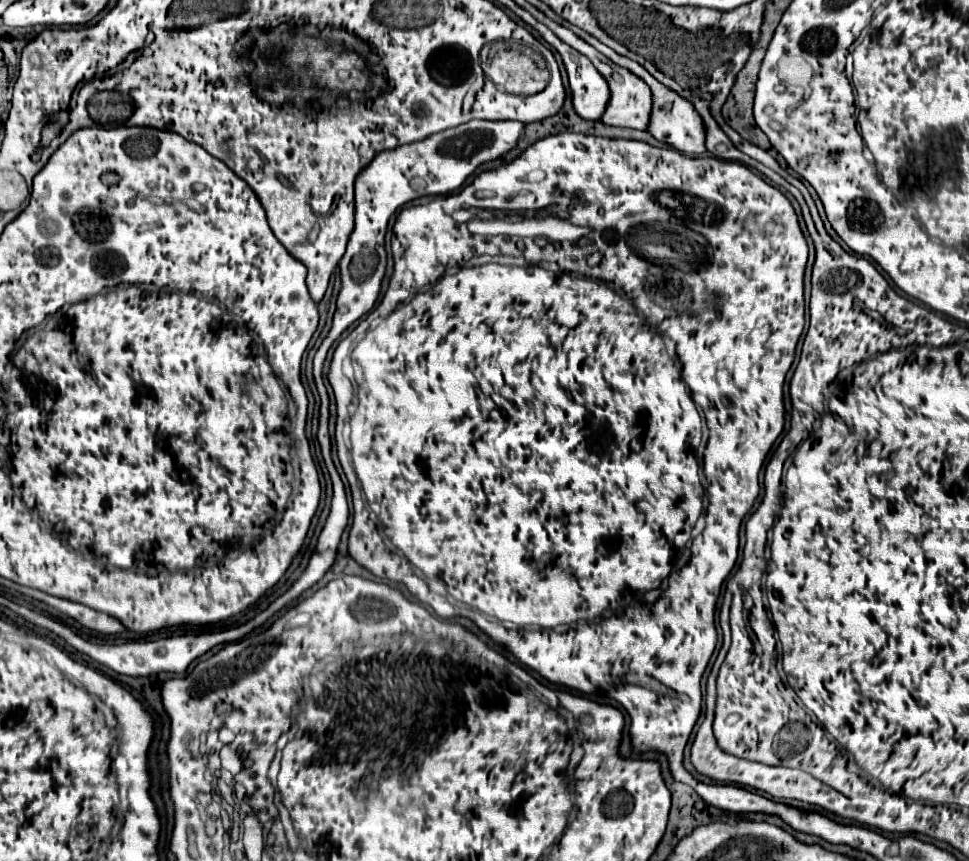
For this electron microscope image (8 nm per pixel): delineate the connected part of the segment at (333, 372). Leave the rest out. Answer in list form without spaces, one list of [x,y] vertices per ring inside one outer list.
[[[360,325],[342,343],[339,343],[328,371],[328,381],[330,381],[330,385],[334,389],[334,397],[336,397],[336,421],[344,421],[348,417],[348,407],[352,405],[352,399],[354,399],[352,383],[342,373],[342,361],[346,355],[350,355],[348,349],[354,343],[354,337],[360,337]]]

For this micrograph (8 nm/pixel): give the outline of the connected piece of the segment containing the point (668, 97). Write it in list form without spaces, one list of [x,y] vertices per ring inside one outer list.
[[[626,59],[624,67],[628,71],[632,71],[634,75],[638,75],[652,91],[652,109],[650,109],[648,133],[656,141],[662,141],[662,143],[678,149],[680,153],[686,153],[686,155],[702,155],[702,153],[706,153],[706,147],[704,147],[704,125],[702,125],[702,119],[696,113],[694,105],[688,103],[686,99],[682,99],[680,95],[674,95],[674,91],[670,91],[668,87],[662,87],[662,83],[658,83],[654,77],[650,77],[648,71],[644,67],[636,65],[634,61]]]

